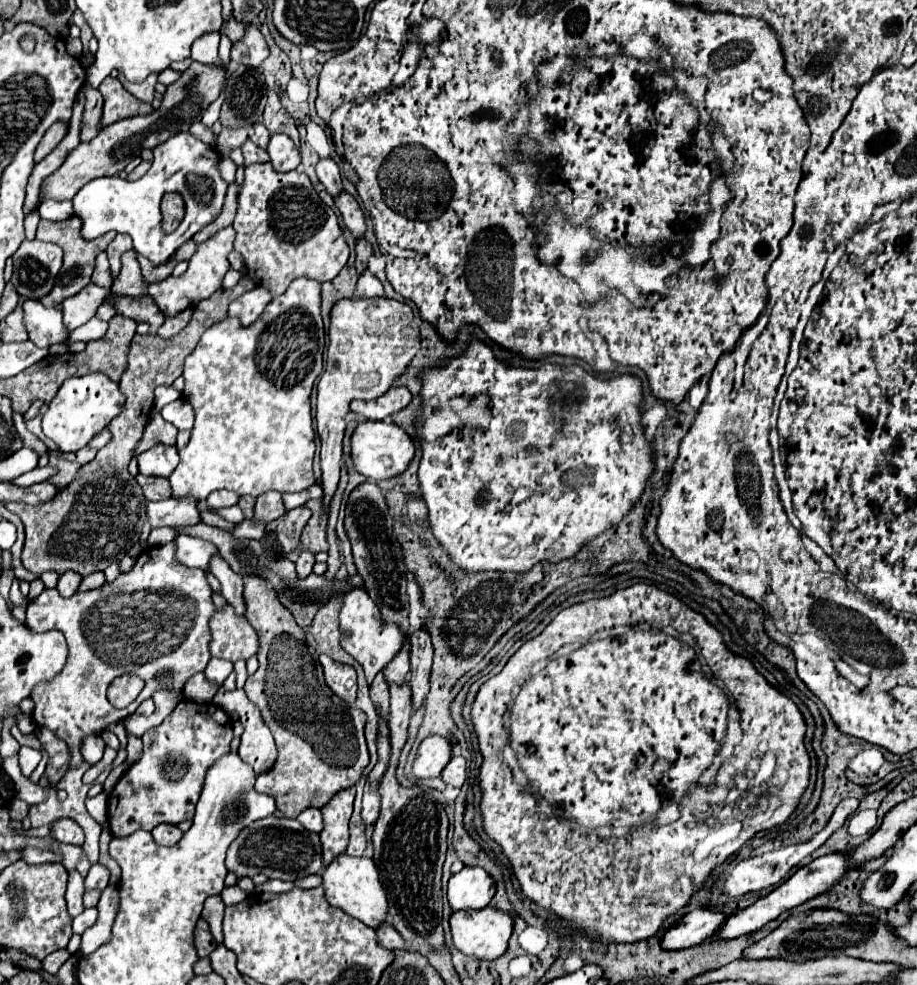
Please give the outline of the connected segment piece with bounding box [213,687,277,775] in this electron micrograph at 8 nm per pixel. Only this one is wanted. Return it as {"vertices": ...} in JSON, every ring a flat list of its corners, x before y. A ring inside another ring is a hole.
{"vertices":[[221,687,213,697,213,703,221,705,221,709,233,709,245,727,243,745,239,745,239,757,251,765,257,775,263,773,263,769,269,769,273,757,277,757,275,741,267,725,261,721,259,709,247,699,245,691,225,691]]}

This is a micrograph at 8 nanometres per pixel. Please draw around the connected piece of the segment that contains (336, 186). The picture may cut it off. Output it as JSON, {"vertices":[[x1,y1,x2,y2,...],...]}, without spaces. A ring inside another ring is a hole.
{"vertices":[[325,157,317,163,317,177,325,185,329,195,337,195,343,189,339,167,337,167,335,159,331,159,331,157]]}

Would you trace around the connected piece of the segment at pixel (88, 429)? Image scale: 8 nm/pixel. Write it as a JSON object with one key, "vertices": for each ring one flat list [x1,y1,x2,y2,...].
{"vertices":[[89,373,83,377,67,379,55,399,49,403,47,413,43,415,43,433,57,443,61,451,79,451,83,449,109,421,119,413,123,395,119,385,105,377,103,373]]}

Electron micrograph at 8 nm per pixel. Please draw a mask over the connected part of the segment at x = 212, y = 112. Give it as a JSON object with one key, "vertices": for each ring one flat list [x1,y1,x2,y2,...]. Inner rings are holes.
{"vertices":[[221,95,217,101,213,101,213,103,209,105,209,109,205,111,205,115,203,115,203,119,201,119,201,123,203,123,205,127,213,127,213,123,215,123,215,121,217,121,217,117,219,117,221,103,223,103,223,95]]}

